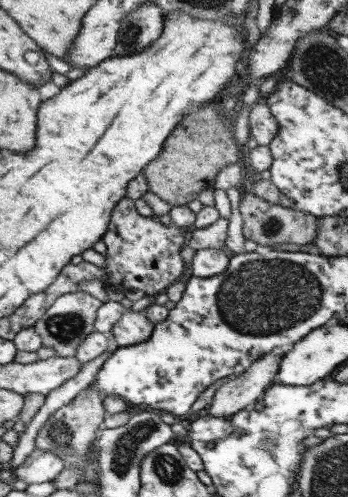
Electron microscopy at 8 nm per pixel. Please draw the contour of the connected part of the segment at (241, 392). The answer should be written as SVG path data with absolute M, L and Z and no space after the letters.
M271 353L259 357L239 377L217 388L213 401L200 415L227 417L252 407L273 384L281 359L281 355Z

